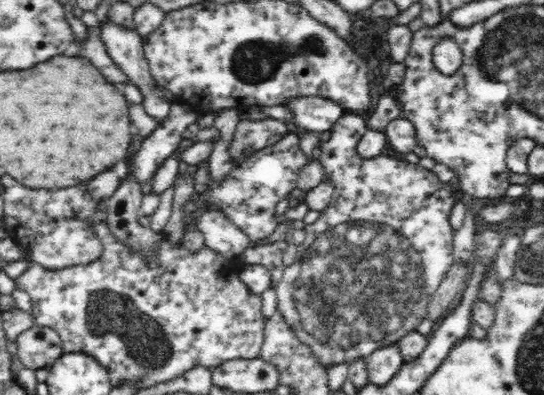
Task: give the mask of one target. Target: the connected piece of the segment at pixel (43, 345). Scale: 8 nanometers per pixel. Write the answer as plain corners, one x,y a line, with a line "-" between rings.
36,323
19,333
16,339
16,356
27,368
33,370
48,368
63,355
63,342
60,335
50,327

